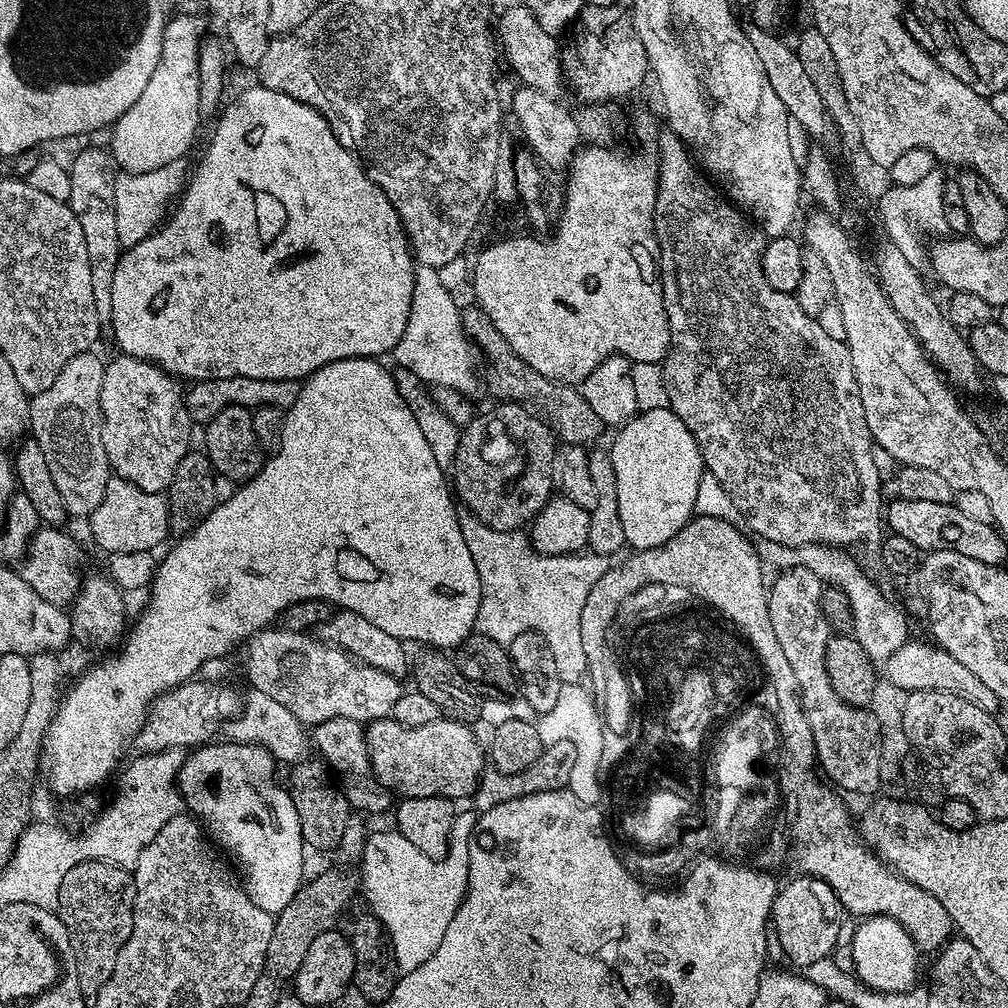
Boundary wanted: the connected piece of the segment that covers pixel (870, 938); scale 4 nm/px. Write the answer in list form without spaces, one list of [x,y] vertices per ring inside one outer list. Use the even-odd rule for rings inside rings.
[[[869,916],[861,919],[852,936],[852,964],[855,977],[878,992],[906,992],[917,983],[918,949],[911,934],[894,918]]]

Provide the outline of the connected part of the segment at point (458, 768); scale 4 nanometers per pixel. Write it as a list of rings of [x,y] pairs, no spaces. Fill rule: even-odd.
[[[391,718],[373,720],[366,728],[372,775],[400,798],[445,796],[453,802],[467,796],[469,799],[486,767],[485,745],[480,745],[472,728],[471,723],[447,718],[426,722],[426,726],[402,726]]]

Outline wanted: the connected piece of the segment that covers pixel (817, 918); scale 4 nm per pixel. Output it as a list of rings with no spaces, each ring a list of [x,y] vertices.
[[[797,875],[797,880],[792,880],[788,885],[781,887],[777,891],[774,902],[772,903],[772,914],[770,917],[770,928],[774,933],[774,940],[780,943],[782,951],[788,955],[788,960],[797,969],[804,970],[812,962],[819,959],[826,959],[833,955],[836,943],[840,940],[840,916],[842,917],[842,909],[840,900],[834,894],[834,890],[830,886],[826,886],[826,882],[822,882],[816,876]]]

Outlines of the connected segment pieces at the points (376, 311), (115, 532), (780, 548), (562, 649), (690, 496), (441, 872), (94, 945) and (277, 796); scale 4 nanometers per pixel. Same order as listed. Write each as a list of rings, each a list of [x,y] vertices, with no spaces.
[[[259,86],[246,89],[230,104],[219,113],[220,125],[213,130],[212,141],[200,165],[197,168],[195,165],[175,205],[176,213],[174,208],[159,230],[120,253],[118,266],[114,270],[110,321],[112,336],[120,347],[119,351],[125,356],[150,360],[184,382],[239,376],[303,381],[311,372],[317,372],[330,362],[355,356],[380,358],[383,352],[391,353],[398,346],[398,338],[402,338],[410,318],[417,265],[398,210],[394,210],[390,198],[386,198],[386,194],[368,177],[360,161],[344,149],[342,142],[338,142],[334,130],[326,118],[318,114],[318,110],[290,98],[290,94]]]
[[[115,474],[109,475],[106,494],[102,494],[102,502],[93,510],[90,523],[93,542],[107,554],[152,552],[170,536],[167,499],[158,492],[138,490],[138,486]]]
[[[769,539],[755,541],[756,553],[765,567],[776,566],[778,570],[802,567],[818,574],[818,578],[825,585],[841,588],[850,602],[850,610],[854,610],[854,622],[851,635],[866,650],[866,654],[873,662],[887,662],[910,639],[908,632],[909,617],[897,605],[892,605],[884,597],[884,592],[847,556],[847,551],[836,546],[823,544],[804,544],[802,547],[788,547],[784,543],[772,542]]]
[[[467,510],[458,511],[458,526],[462,526],[462,538],[474,558],[474,566],[478,566],[482,582],[476,628],[505,646],[523,632],[542,634],[550,642],[550,650],[554,650],[561,681],[581,683],[588,675],[581,639],[582,605],[594,582],[606,574],[609,557],[591,550],[571,556],[547,556],[532,545],[523,531],[494,530]]]
[[[669,407],[637,411],[617,432],[610,455],[624,543],[632,550],[662,546],[694,515],[699,480],[706,471],[700,447],[686,422]]]
[[[461,811],[456,821],[452,823],[452,837],[448,843],[448,853],[440,860],[426,858],[406,842],[403,834],[395,830],[389,832],[376,832],[364,844],[364,832],[356,825],[349,823],[348,828],[342,834],[338,845],[338,852],[344,856],[356,856],[364,848],[364,876],[362,872],[362,892],[368,895],[367,907],[376,913],[376,917],[382,922],[382,926],[388,932],[394,946],[394,958],[396,967],[401,973],[410,970],[418,970],[434,950],[442,942],[446,934],[446,926],[450,926],[450,918],[458,910],[458,906],[464,901],[464,893],[468,890],[468,839],[476,825],[476,816],[473,813]]]
[[[87,860],[74,866],[66,878],[62,878],[56,908],[68,931],[76,959],[78,986],[82,986],[86,998],[96,997],[102,986],[106,986],[110,974],[114,974],[114,962],[118,962],[118,954],[130,938],[135,897],[133,873],[109,860]]]
[[[218,743],[201,744],[187,753],[178,777],[180,799],[238,865],[250,902],[275,917],[286,910],[306,879],[302,822],[298,822],[291,791],[276,781],[278,764],[268,749],[258,744]]]

